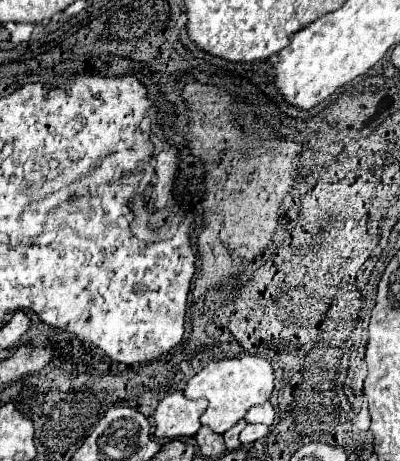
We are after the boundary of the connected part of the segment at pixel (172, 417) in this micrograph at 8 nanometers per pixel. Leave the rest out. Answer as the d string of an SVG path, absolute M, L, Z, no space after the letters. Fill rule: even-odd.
M183 392L165 396L155 410L157 438L191 438L201 428L199 416L207 408L207 400L189 400Z

